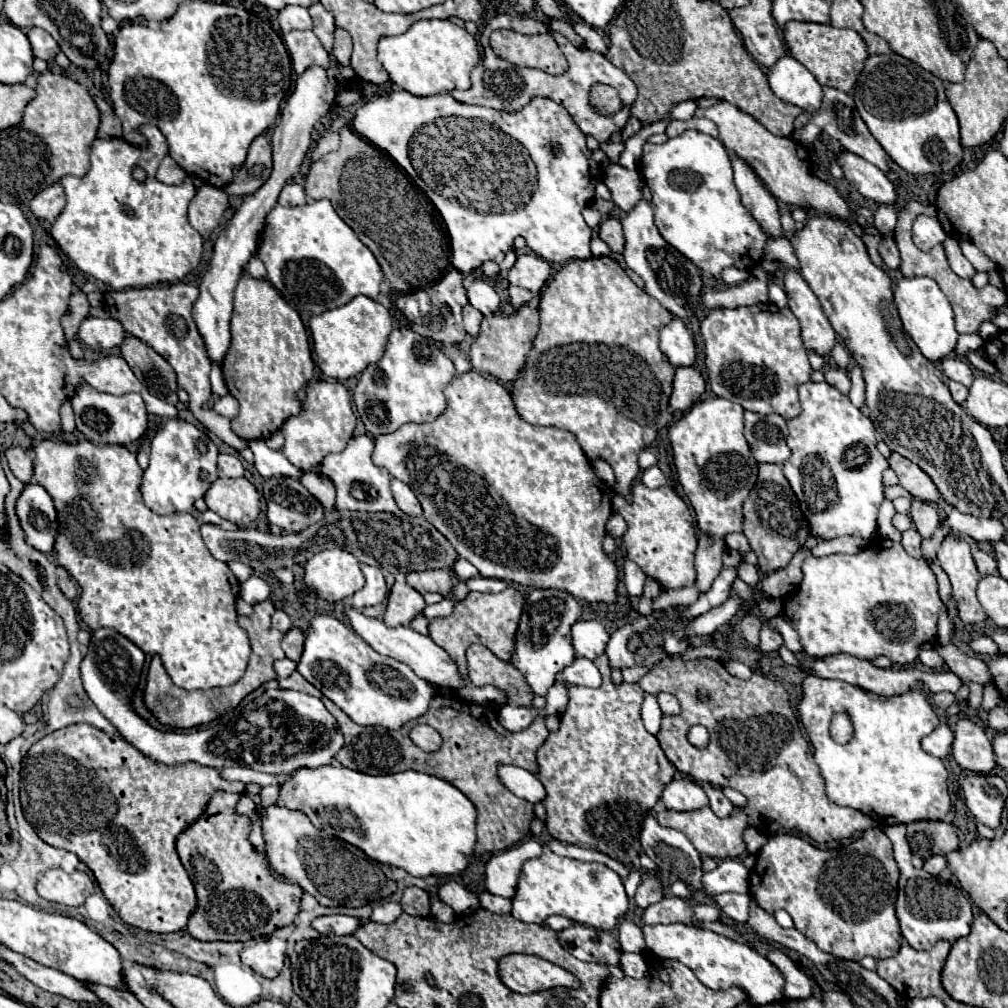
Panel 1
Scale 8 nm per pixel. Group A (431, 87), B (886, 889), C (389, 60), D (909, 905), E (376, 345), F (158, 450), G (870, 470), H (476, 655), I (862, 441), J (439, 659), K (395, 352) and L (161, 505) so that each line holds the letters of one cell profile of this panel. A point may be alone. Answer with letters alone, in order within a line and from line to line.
A C
B
D
E
F L
G I
H
J
K

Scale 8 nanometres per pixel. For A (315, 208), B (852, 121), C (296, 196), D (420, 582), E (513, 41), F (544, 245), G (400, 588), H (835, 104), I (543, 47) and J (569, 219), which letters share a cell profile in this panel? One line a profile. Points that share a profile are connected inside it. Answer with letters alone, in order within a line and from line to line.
A
B H
C
D
E I
F J
G

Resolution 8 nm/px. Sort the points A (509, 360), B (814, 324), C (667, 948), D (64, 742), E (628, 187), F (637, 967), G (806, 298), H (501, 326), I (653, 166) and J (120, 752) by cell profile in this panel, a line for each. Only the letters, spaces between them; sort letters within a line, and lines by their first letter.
A H
B G
C
D J
E
F
I

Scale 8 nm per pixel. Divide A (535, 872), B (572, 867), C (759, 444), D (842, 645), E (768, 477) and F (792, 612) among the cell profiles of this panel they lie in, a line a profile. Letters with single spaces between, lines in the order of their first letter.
A B
C
D F
E

